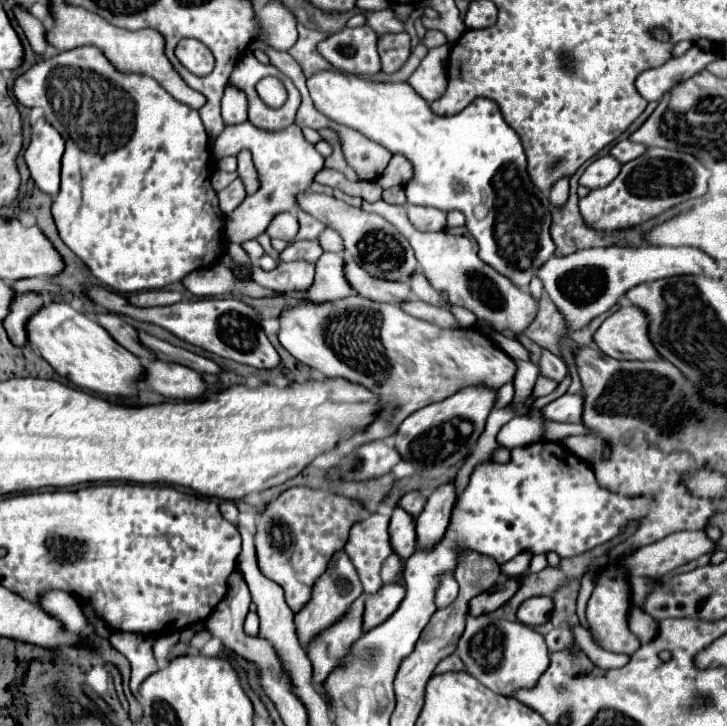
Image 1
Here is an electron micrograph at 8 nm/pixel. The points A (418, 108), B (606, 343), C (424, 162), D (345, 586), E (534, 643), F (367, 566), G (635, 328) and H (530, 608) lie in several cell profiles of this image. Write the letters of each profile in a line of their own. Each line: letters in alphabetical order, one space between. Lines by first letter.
A C
B G
D
E
F
H

